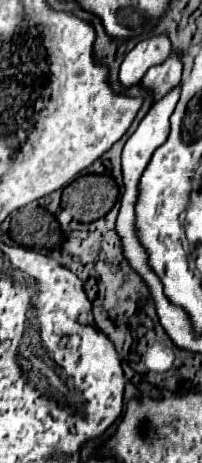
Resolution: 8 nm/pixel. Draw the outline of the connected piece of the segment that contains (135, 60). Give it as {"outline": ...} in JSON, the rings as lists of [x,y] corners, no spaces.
{"outline":[[[167,34],[149,36],[137,42],[137,46],[125,56],[121,64],[121,70],[119,70],[121,84],[123,86],[137,84],[153,64],[159,64],[163,62],[163,58],[167,58],[169,50],[171,50],[171,40]]]}

